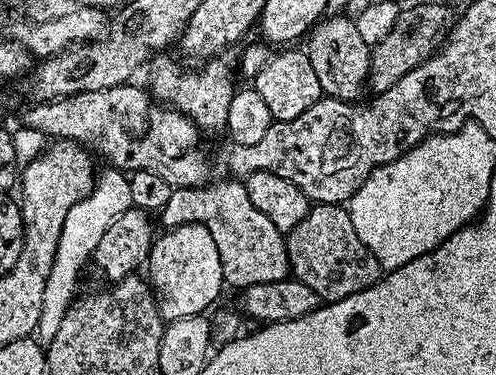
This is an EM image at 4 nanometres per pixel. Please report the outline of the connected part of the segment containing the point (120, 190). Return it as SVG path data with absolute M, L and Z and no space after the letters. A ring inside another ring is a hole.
M128 178L101 179L93 185L93 191L83 201L75 204L67 213L67 221L63 221L63 233L59 237L59 245L55 253L55 261L51 265L51 277L47 277L47 289L43 289L43 313L39 317L35 335L42 344L47 345L59 325L63 321L66 311L73 306L77 291L77 275L92 260L95 245L99 245L103 232L123 217L133 206L131 201L131 185ZM74 294L74 295L73 295Z

